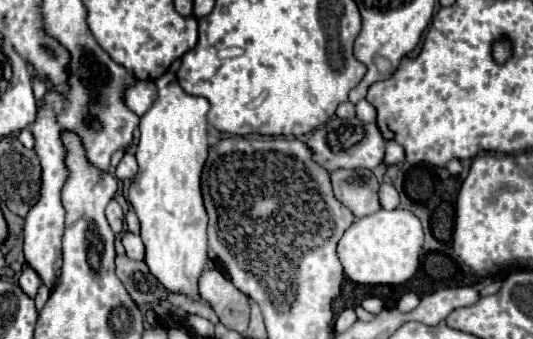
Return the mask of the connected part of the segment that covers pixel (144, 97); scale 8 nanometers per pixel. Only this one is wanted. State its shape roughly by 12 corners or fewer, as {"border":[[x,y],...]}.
{"border":[[153,82],[125,88],[125,104],[137,116],[157,100]]}

